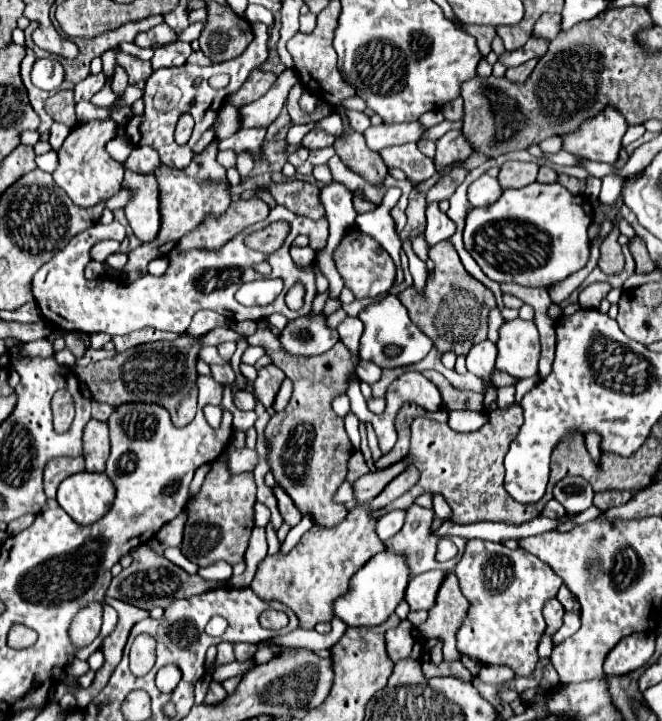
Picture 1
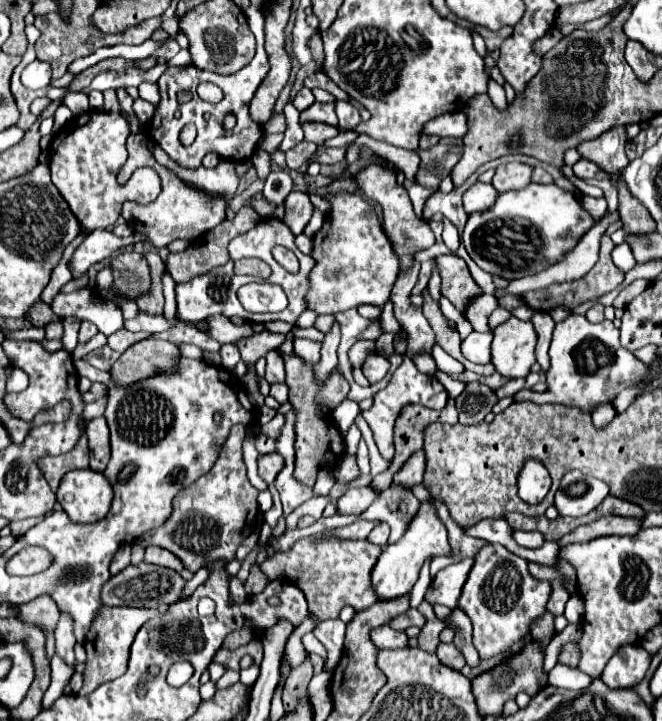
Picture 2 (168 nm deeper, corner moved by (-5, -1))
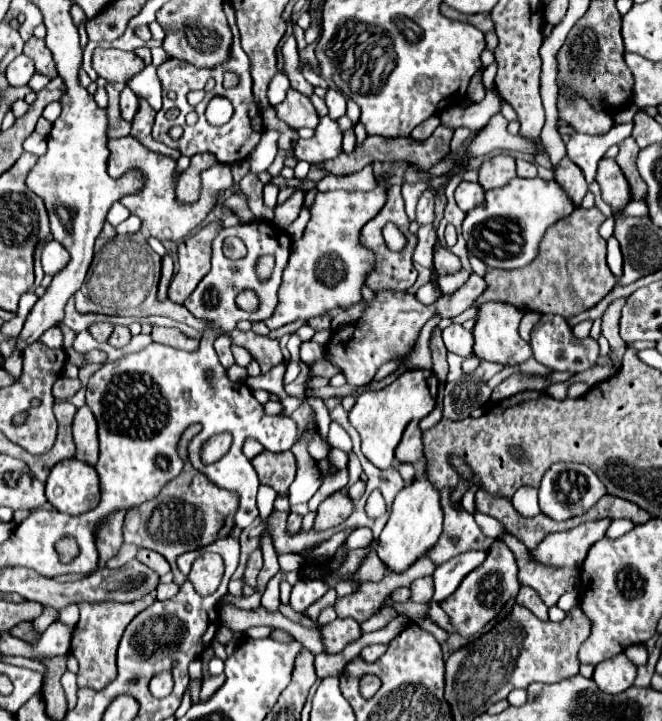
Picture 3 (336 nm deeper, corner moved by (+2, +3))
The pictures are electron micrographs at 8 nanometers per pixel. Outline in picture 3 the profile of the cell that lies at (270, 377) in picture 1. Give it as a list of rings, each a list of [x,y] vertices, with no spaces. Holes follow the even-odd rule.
[[[235,329],[230,332],[232,343],[243,346],[249,350],[249,354],[259,362],[261,374],[269,372],[275,364],[283,360],[279,340],[269,338],[269,336],[257,336],[253,332],[243,332]]]

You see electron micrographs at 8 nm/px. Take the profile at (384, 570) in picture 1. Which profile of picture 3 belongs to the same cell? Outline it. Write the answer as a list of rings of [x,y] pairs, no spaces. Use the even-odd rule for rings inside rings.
[[[419,472],[411,484],[407,484],[393,500],[389,522],[379,536],[379,558],[387,564],[391,572],[407,570],[421,554],[433,548],[441,536],[443,510],[439,502],[439,490],[431,484],[427,472]]]

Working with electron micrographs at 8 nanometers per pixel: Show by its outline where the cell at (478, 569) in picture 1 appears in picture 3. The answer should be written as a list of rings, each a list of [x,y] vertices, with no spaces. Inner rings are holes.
[[[495,540],[489,548],[485,564],[481,564],[481,568],[475,568],[473,574],[469,574],[461,582],[461,588],[457,588],[457,592],[453,592],[453,596],[449,596],[449,600],[443,600],[439,606],[449,616],[451,624],[457,628],[457,632],[461,636],[473,636],[473,634],[479,634],[483,630],[483,626],[491,618],[497,616],[497,612],[503,608],[503,604],[509,598],[517,596],[519,588],[521,588],[521,584],[517,580],[515,556],[503,542]]]

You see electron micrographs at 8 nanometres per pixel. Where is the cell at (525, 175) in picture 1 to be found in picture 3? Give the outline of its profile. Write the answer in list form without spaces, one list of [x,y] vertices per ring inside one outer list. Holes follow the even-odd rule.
[[[499,154],[491,160],[485,160],[479,168],[479,184],[485,190],[501,188],[515,176],[515,158],[509,154]]]

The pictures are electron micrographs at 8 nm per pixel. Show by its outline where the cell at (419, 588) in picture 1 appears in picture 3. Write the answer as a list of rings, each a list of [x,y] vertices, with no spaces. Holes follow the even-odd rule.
[[[463,552],[461,556],[453,556],[453,560],[447,560],[445,564],[439,564],[435,568],[433,576],[433,602],[441,602],[447,596],[451,596],[461,580],[481,566],[487,558],[487,552]]]

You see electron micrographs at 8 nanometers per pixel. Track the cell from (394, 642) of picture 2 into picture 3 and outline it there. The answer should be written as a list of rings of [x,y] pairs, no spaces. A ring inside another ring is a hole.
[[[337,618],[333,620],[333,624],[325,624],[321,632],[323,632],[327,654],[339,654],[347,644],[355,642],[361,636],[359,624],[349,618]]]

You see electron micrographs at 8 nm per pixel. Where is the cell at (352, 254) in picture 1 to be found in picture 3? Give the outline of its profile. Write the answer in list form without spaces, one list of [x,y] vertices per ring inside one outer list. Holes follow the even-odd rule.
[[[387,176],[375,180],[377,186],[367,192],[329,190],[315,194],[305,234],[291,246],[289,264],[277,292],[277,308],[265,322],[269,330],[277,330],[295,320],[307,320],[339,306],[351,306],[361,300],[361,286],[365,284],[365,274],[373,268],[375,256],[359,244],[359,232],[385,206],[387,192],[381,186]]]

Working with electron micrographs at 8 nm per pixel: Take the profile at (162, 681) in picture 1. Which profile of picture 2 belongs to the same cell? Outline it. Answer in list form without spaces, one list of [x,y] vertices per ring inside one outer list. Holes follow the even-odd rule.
[[[176,662],[170,670],[168,670],[168,684],[172,686],[182,686],[186,684],[186,680],[192,676],[192,666],[188,662]]]

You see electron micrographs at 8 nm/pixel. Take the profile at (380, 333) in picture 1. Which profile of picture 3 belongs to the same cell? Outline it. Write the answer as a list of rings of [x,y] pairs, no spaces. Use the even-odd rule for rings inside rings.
[[[427,282],[425,286],[421,286],[421,288],[417,290],[415,296],[417,296],[417,300],[423,302],[423,304],[433,304],[433,302],[437,302],[437,300],[443,296],[443,292],[441,292],[441,288],[435,286],[433,282]]]

